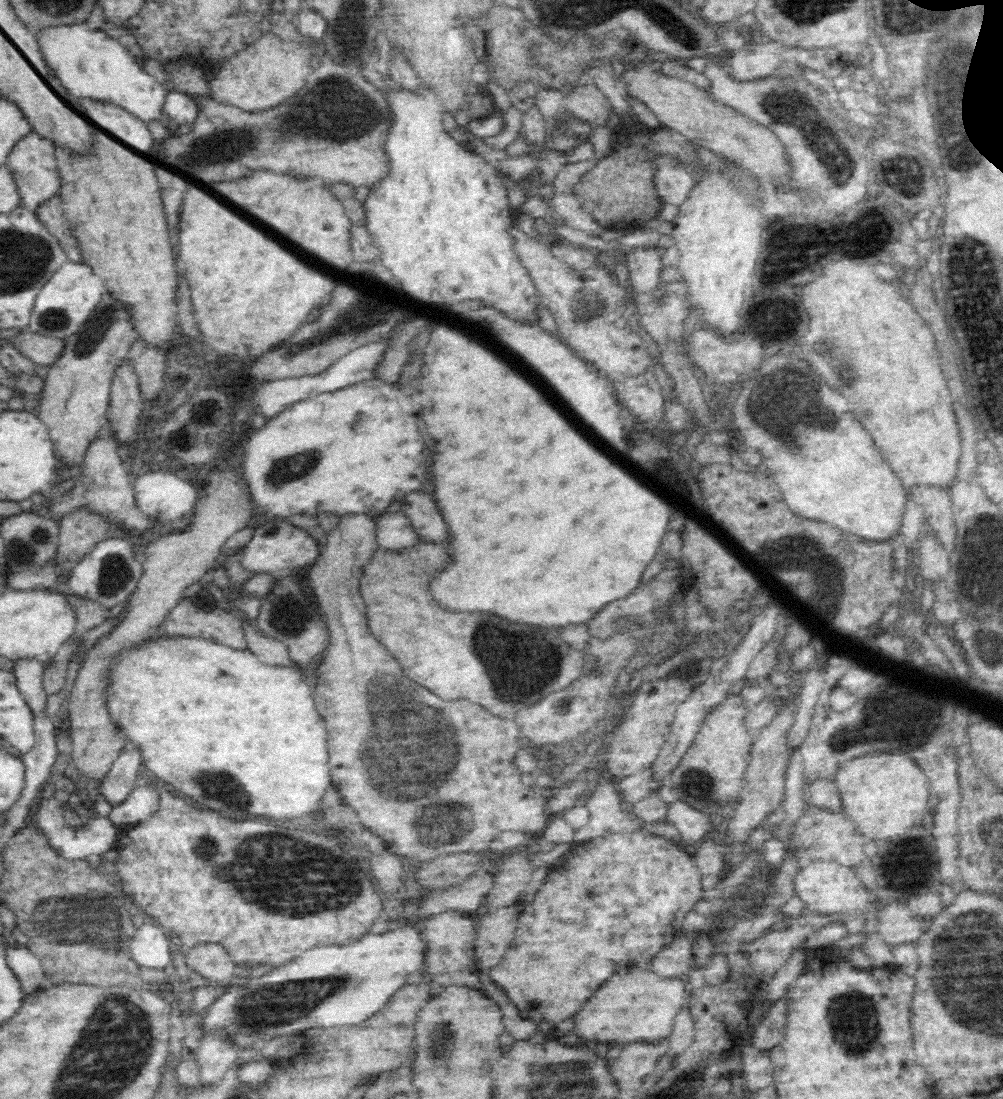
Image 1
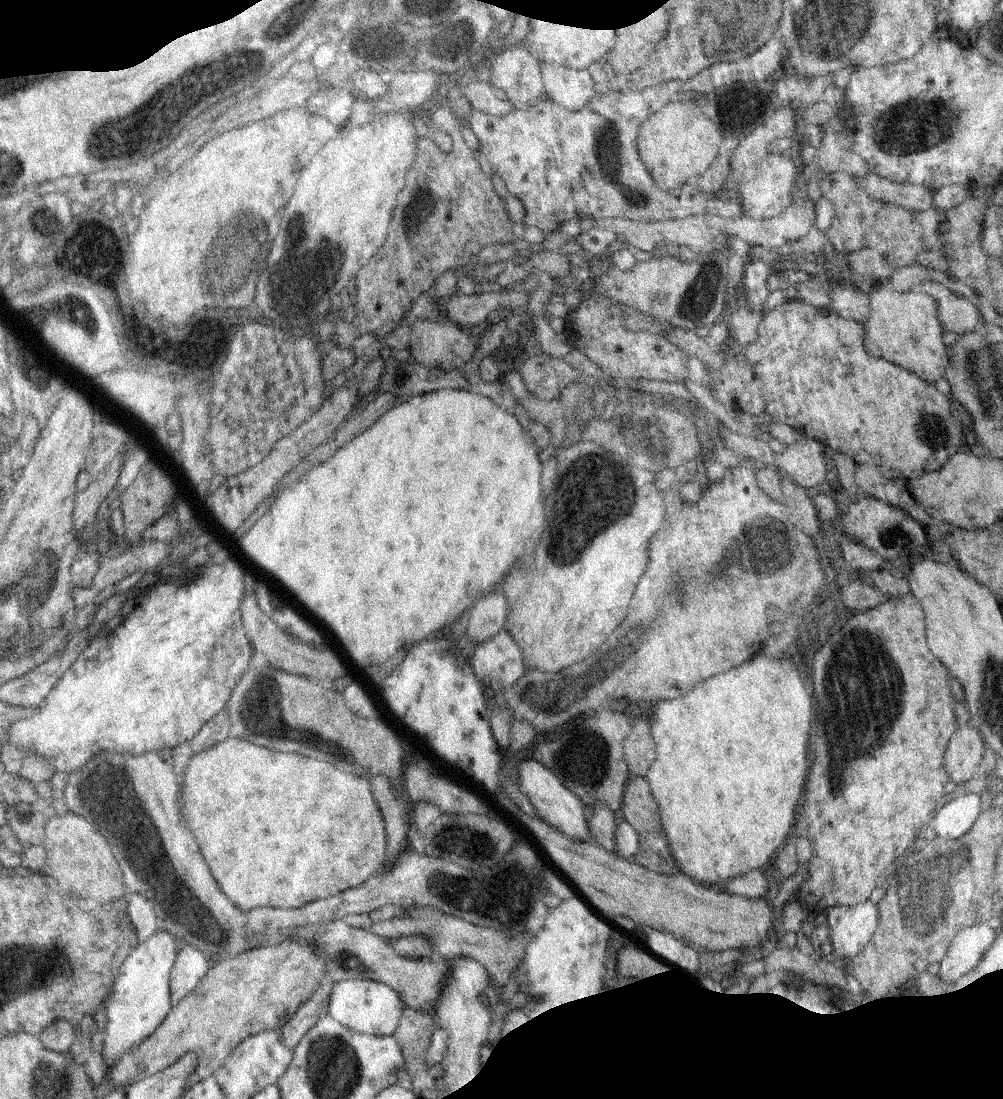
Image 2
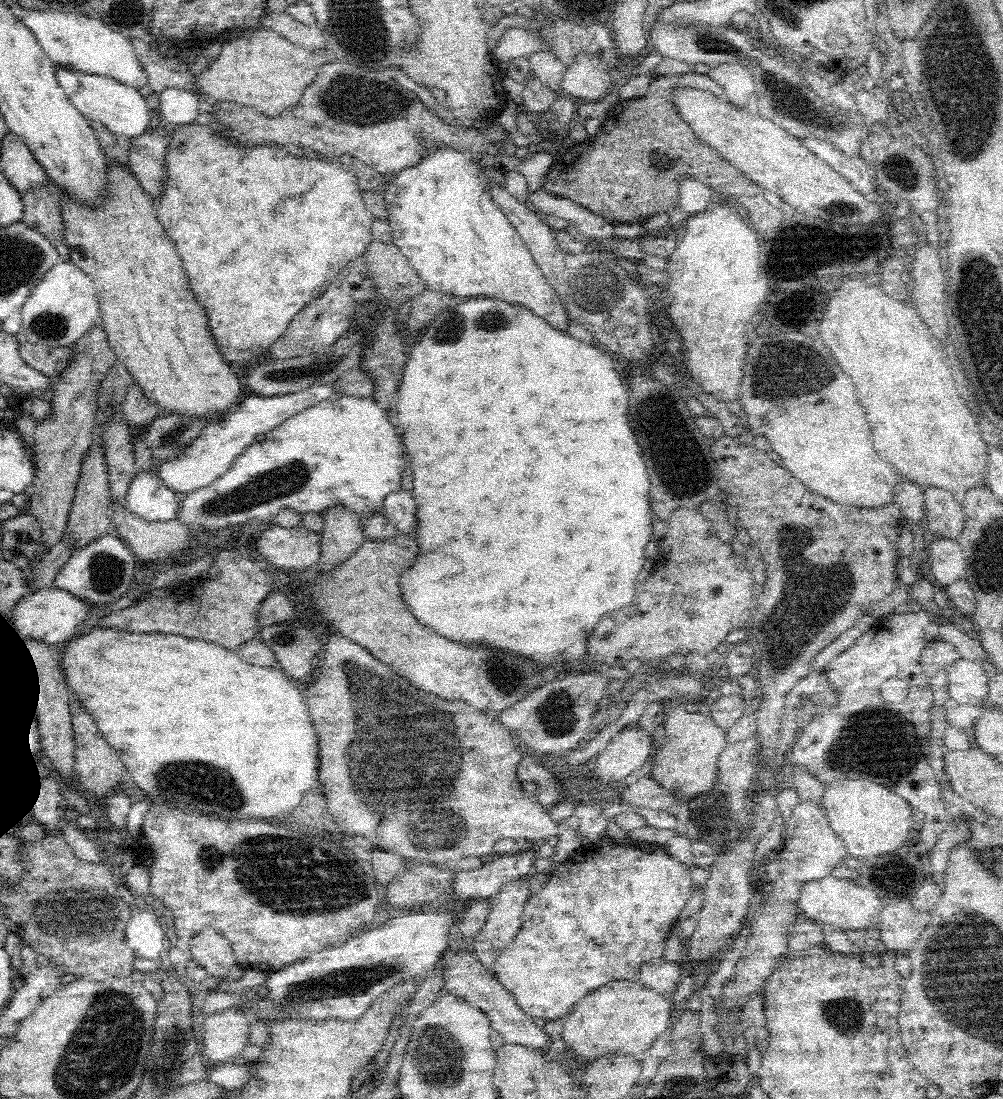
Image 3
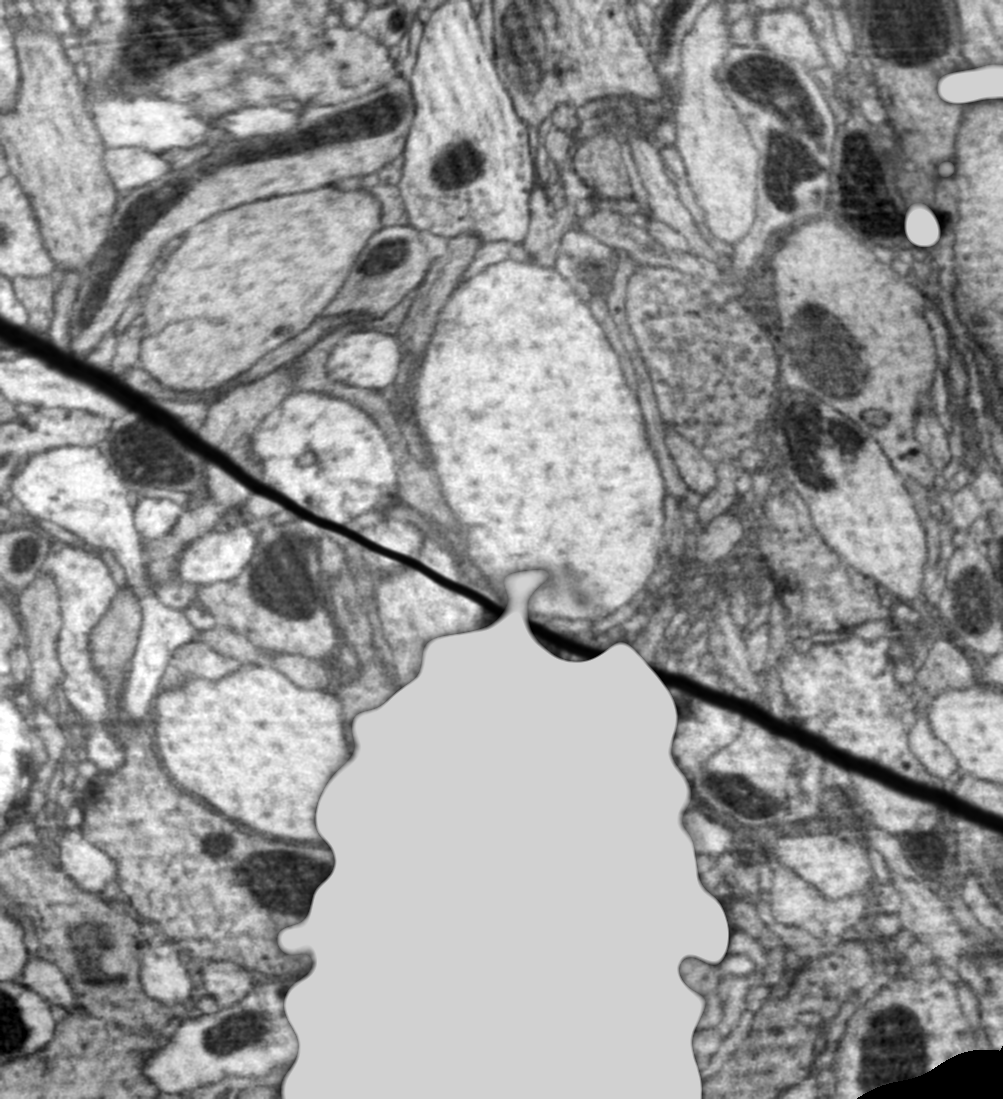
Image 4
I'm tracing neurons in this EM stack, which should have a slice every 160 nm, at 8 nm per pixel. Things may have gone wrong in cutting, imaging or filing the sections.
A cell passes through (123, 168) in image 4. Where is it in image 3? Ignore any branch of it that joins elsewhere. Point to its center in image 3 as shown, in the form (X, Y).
(121, 107)

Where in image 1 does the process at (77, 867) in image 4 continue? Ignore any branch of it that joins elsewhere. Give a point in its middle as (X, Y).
(101, 835)

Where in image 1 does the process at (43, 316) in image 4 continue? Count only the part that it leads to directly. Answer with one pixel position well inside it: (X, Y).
(51, 213)

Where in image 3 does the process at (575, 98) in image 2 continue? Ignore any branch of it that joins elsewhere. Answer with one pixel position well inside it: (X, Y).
(967, 680)

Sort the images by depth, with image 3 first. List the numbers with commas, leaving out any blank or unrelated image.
3, 1, 2, 4

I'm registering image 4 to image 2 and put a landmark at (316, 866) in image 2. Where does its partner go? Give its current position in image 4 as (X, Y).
(188, 310)

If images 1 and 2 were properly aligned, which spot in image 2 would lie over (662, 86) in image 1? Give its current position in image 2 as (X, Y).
(49, 459)

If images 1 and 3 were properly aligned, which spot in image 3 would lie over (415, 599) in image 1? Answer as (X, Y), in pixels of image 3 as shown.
(409, 607)

